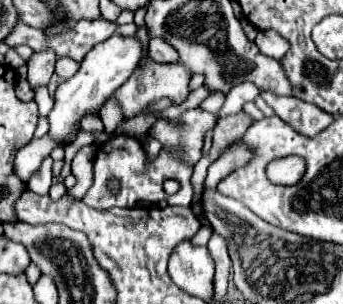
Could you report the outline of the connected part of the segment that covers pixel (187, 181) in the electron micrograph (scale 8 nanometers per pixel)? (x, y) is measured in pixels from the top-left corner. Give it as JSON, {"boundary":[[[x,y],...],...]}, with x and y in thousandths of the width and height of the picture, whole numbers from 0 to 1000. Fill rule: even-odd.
{"boundary":[[[329,444],[312,457],[277,503],[277,595],[254,641],[236,655],[254,668],[254,681],[271,688],[318,688],[318,681],[394,681],[399,661],[429,661],[429,668],[458,668],[458,661],[487,661],[493,674],[522,674],[522,681],[551,681],[563,655],[563,615],[557,615],[557,576],[563,549],[545,549],[534,523],[522,523],[516,503],[469,490],[469,503],[434,530],[417,477],[370,444]],[[481,589],[516,589],[528,595],[528,622],[510,641],[487,641],[475,628],[475,595]],[[341,595],[347,622],[324,628],[318,602]]]}

